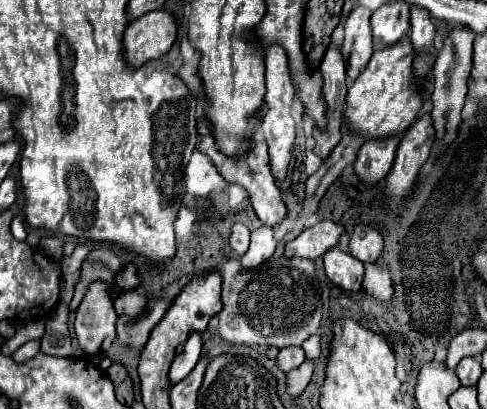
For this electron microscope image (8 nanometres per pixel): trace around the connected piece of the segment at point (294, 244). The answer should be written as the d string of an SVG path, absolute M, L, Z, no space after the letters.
M320 221L318 225L304 229L294 241L288 241L284 245L284 255L290 257L306 257L316 259L324 255L328 249L338 245L338 237L344 231L340 223L334 221Z

